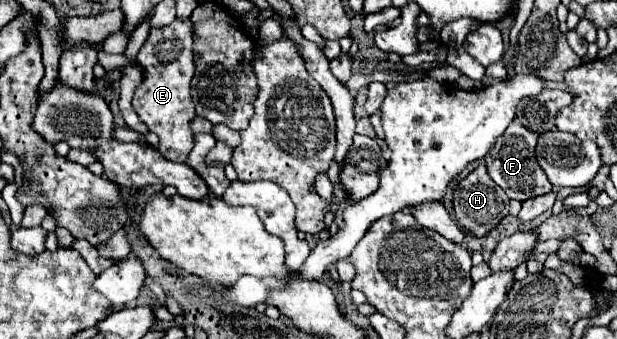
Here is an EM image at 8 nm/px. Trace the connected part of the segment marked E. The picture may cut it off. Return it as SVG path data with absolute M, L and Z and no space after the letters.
M174 20L166 28L152 28L136 60L142 64L146 78L134 93L132 106L148 130L158 134L158 152L166 160L184 162L194 146L190 120L196 116L194 104L190 100L190 78L194 76L192 22Z

